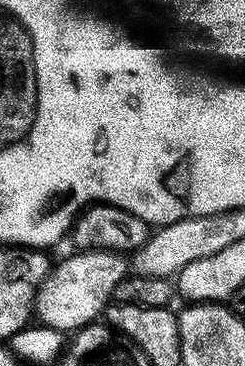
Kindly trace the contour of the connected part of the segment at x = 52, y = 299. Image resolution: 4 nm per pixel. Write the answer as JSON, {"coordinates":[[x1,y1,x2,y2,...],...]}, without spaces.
{"coordinates":[[108,250,77,251,58,263,39,287,34,302,35,315,45,326,65,334,73,333,97,321,111,303,117,284,129,273,129,263,121,253]]}

